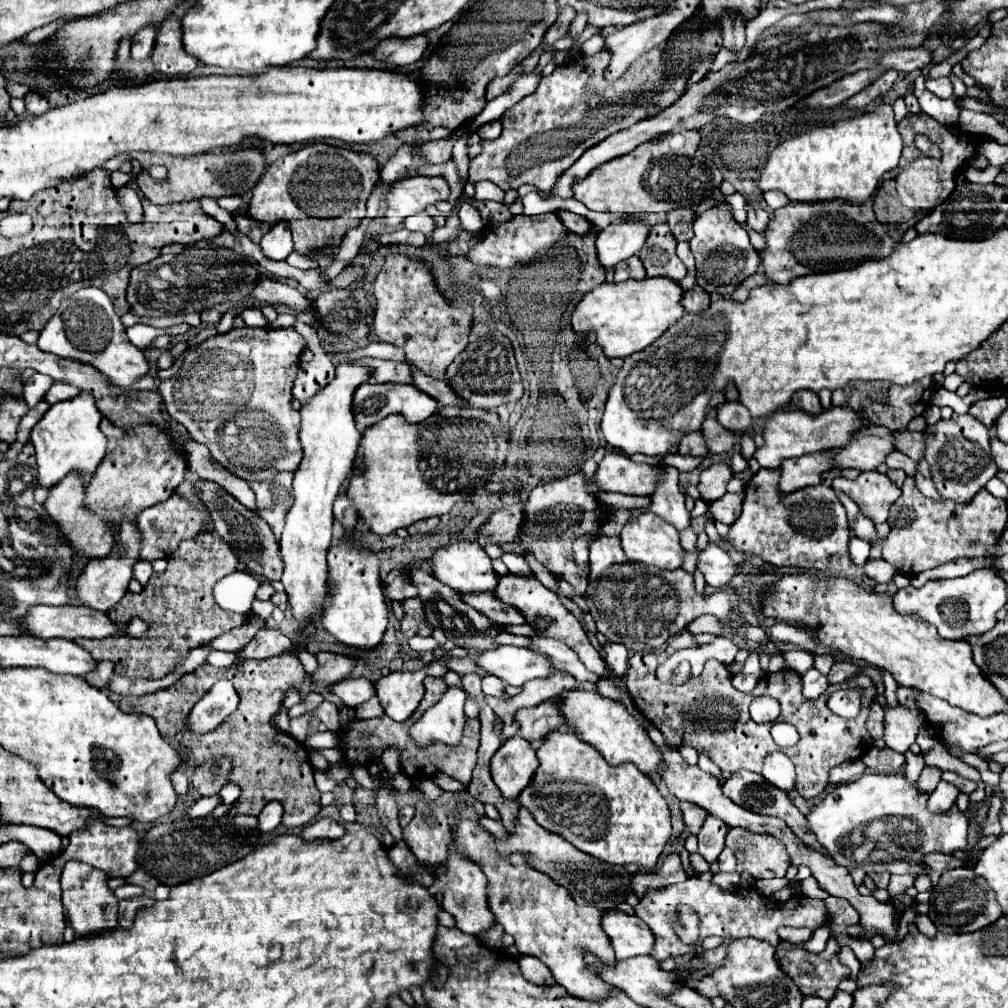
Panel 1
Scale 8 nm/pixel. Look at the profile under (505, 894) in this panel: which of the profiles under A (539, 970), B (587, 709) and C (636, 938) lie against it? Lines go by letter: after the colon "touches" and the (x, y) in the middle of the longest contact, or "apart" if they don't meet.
A: touches (543, 964)
B: apart
C: touches (608, 936)

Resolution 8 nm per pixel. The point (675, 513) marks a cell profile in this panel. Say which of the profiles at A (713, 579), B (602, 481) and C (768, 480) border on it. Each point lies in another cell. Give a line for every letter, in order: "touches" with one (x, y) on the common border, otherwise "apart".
A: apart
B: touches (660, 482)
C: apart

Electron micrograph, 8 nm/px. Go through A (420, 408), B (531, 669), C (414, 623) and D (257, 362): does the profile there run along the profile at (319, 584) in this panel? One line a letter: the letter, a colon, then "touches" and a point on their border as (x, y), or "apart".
A: touches (351, 402)
B: apart
C: apart
D: touches (300, 441)

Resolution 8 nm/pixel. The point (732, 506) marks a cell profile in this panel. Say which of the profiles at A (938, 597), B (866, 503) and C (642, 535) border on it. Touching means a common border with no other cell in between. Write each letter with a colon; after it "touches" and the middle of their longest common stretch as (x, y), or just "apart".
A: apart
B: apart
C: apart

